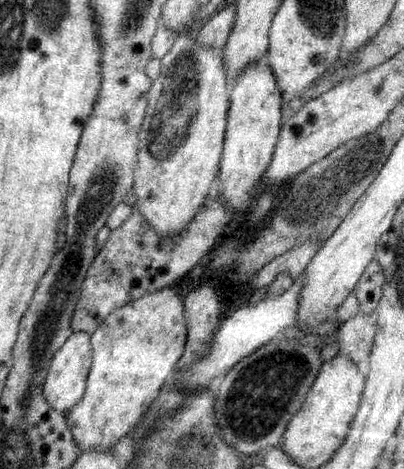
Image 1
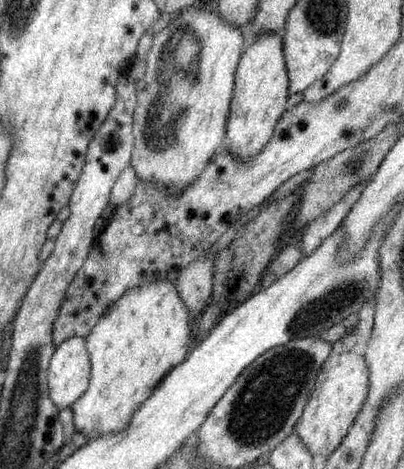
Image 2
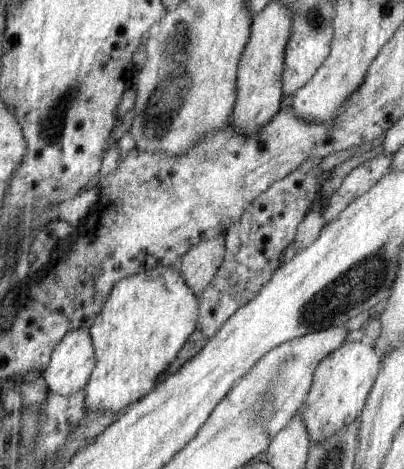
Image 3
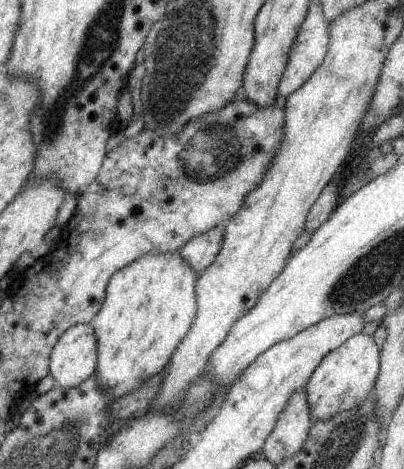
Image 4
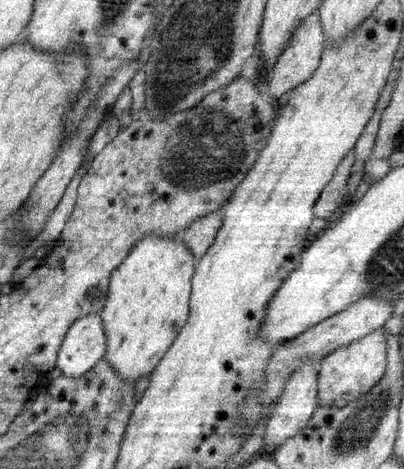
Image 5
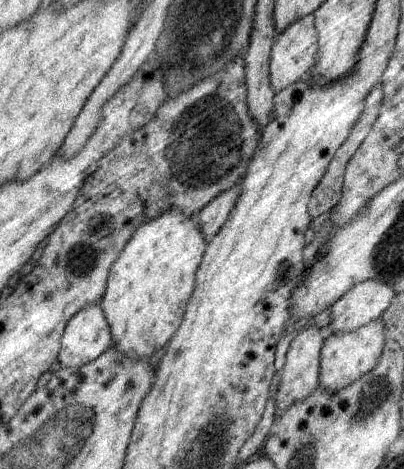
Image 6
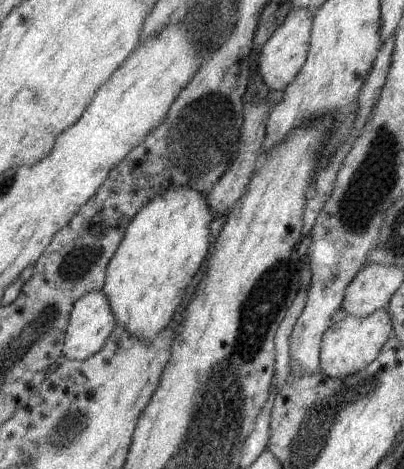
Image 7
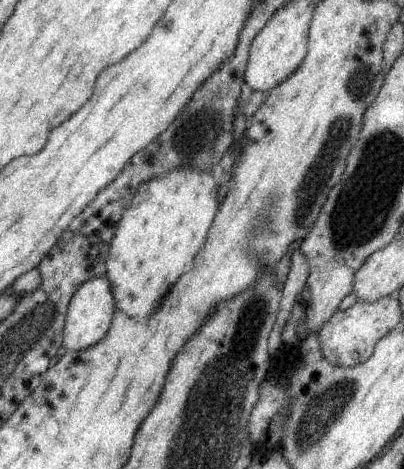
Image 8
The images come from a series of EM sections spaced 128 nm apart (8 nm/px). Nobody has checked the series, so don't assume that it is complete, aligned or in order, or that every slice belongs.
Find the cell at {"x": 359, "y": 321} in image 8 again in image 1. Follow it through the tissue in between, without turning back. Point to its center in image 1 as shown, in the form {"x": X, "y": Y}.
{"x": 319, "y": 430}

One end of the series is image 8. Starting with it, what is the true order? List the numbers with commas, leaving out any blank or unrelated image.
8, 7, 6, 5, 4, 3, 2, 1

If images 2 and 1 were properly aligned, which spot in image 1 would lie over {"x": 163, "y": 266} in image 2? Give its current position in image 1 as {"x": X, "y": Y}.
{"x": 171, "y": 263}

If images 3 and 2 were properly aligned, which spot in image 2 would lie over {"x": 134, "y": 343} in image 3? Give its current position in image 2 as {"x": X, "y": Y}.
{"x": 131, "y": 347}

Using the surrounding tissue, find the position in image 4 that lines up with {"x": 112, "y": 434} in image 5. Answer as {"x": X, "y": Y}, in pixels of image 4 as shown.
{"x": 114, "y": 433}

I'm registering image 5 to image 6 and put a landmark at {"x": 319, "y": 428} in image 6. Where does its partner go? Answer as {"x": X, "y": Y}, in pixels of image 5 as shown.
{"x": 323, "y": 430}

